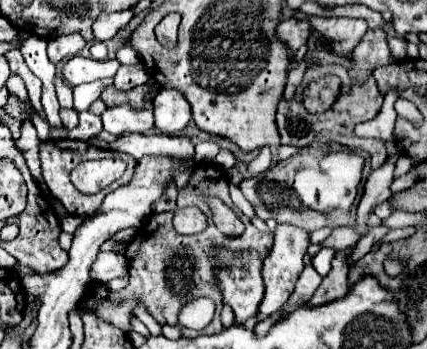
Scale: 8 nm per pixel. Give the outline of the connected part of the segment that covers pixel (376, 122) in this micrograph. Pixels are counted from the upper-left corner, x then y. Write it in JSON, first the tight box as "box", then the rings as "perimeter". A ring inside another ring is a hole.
{"box":[354,91,396,141],"perimeter":[[[388,91],[388,95],[384,97],[384,105],[382,111],[366,123],[358,123],[354,127],[356,137],[374,137],[374,139],[382,139],[382,141],[392,141],[392,129],[394,129],[394,121],[396,121],[396,111],[394,111],[394,101],[396,101],[396,91]]]}

